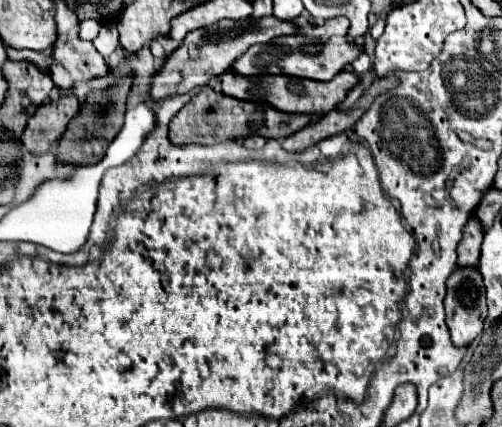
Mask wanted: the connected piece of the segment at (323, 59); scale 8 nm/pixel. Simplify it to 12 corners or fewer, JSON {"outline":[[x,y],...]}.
{"outline":[[346,17],[254,45],[234,73],[330,81],[362,51]]}

